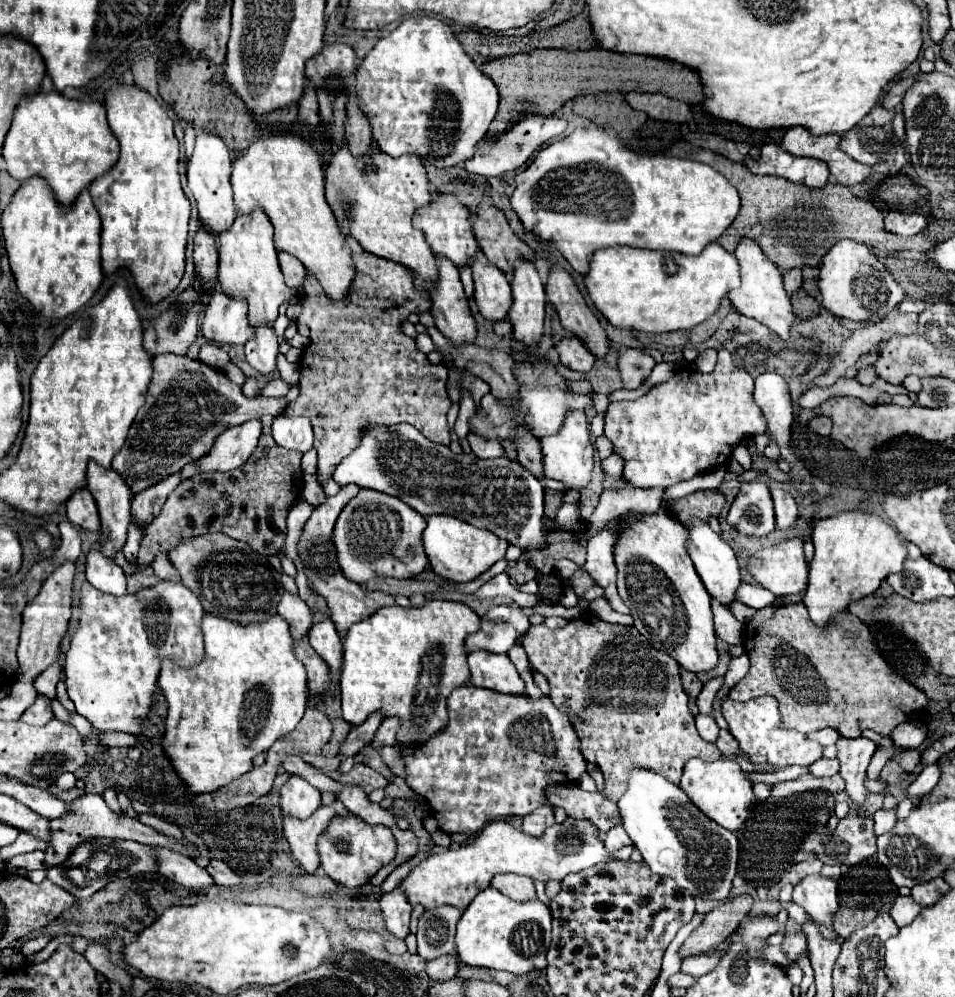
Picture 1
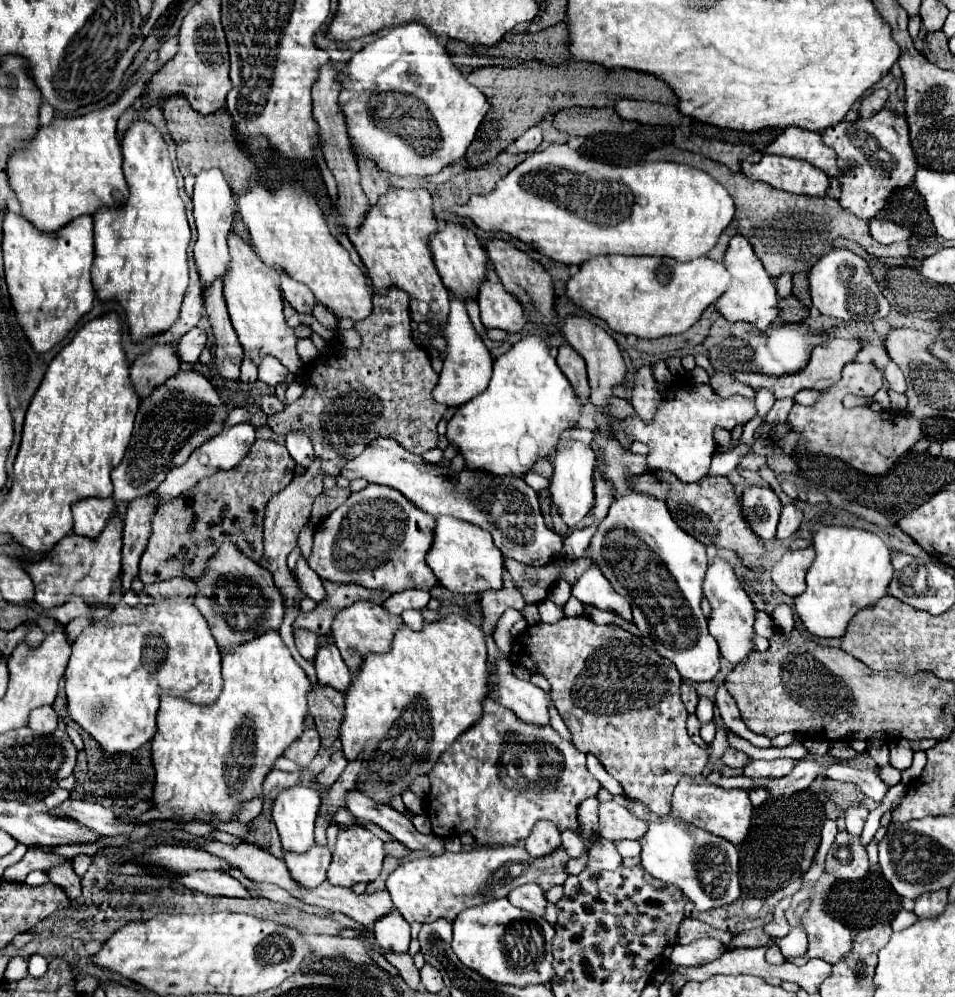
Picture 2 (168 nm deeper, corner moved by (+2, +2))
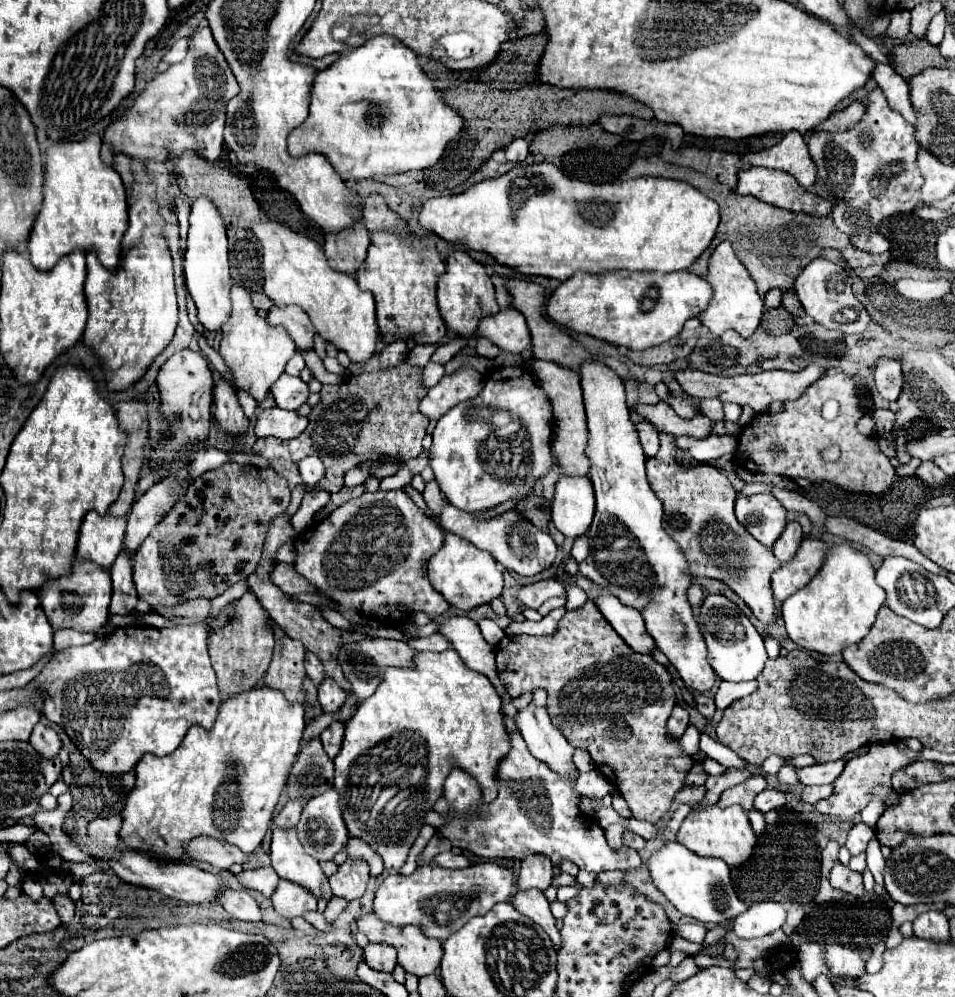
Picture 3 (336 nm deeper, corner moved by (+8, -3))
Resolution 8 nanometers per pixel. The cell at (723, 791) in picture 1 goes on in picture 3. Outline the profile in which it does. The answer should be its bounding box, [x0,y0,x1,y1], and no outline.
[676,804,756,866]

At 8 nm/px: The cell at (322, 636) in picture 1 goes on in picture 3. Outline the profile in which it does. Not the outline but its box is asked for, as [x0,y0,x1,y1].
[318,678,346,712]

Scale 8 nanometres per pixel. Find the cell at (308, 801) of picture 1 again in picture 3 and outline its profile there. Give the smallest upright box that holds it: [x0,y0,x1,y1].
[272,826,322,898]

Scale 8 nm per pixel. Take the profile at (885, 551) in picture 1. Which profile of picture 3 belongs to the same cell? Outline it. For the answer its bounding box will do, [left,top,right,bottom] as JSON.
[782,544,884,654]

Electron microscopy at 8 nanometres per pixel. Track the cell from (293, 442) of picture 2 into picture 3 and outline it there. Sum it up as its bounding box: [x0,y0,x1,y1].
[298,456,324,486]

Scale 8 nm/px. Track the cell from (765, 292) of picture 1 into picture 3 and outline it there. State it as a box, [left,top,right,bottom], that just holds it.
[698,242,766,338]

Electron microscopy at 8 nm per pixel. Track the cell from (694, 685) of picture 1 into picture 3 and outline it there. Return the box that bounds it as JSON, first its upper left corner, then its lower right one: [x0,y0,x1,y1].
[668,704,690,738]

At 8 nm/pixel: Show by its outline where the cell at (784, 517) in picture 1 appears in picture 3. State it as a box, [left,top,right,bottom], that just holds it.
[772,520,802,564]

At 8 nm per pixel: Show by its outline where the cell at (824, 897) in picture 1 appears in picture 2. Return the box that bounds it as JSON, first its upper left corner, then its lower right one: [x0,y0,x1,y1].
[802,899,852,965]

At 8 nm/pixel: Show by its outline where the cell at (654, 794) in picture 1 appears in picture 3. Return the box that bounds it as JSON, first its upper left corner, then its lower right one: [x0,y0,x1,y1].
[646,842,746,924]

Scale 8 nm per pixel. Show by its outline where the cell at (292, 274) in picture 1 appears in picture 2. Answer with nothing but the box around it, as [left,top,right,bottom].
[280,273,316,315]

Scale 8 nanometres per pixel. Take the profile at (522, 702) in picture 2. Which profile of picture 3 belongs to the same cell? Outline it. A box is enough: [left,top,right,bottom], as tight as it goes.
[514,702,574,774]

